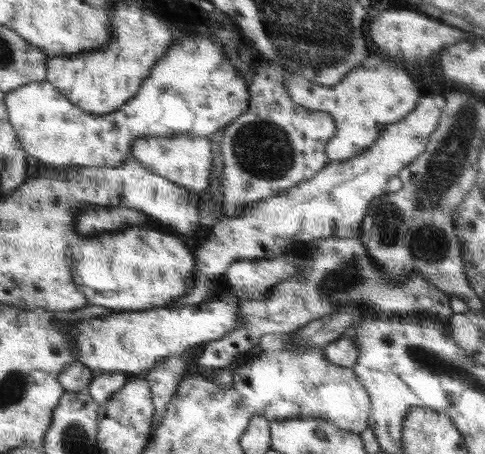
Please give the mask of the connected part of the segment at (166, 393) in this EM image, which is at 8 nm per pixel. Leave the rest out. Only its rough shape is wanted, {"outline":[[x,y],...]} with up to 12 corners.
{"outline":[[188,352],[164,358],[148,370],[154,429],[163,422]]}

